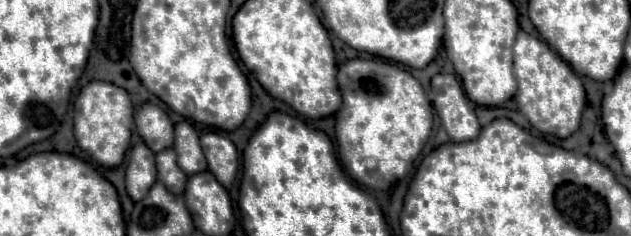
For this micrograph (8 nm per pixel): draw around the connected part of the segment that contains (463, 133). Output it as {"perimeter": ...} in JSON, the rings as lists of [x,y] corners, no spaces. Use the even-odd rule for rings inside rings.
{"perimeter":[[[435,75],[431,79],[431,103],[451,137],[451,141],[471,141],[479,135],[479,121],[475,117],[475,111],[465,95],[463,101],[463,87],[455,75]]]}

